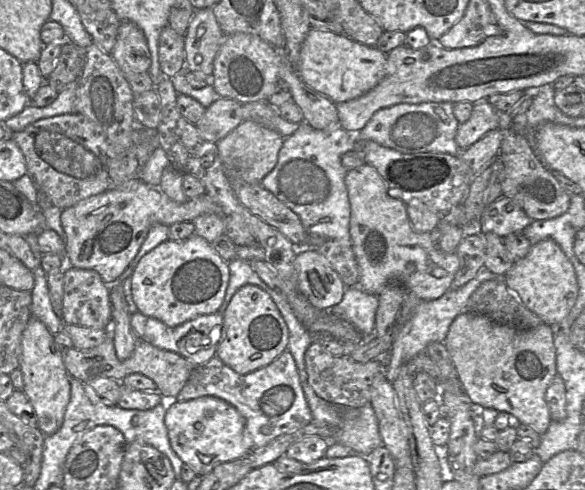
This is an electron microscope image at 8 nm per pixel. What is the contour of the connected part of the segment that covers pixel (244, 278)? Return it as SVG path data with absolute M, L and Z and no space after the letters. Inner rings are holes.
M235 259L229 262L230 279L226 290L226 295L223 304L221 305L220 312L224 314L232 297L242 286L246 284L256 285L265 290L269 295L271 293L279 293L270 288L252 269L249 261L244 259Z

